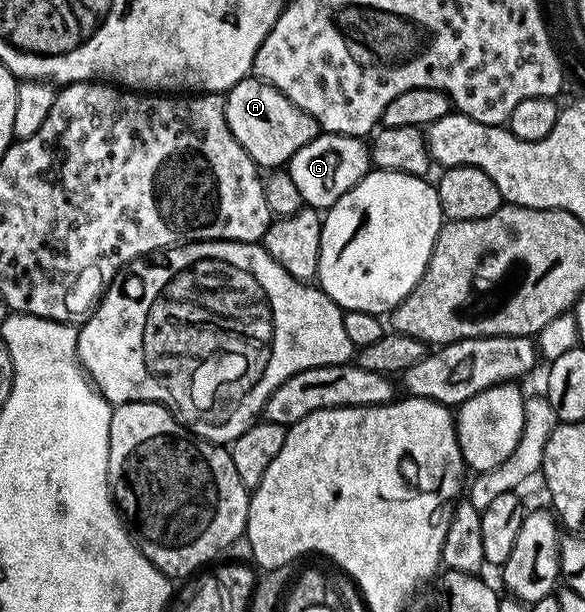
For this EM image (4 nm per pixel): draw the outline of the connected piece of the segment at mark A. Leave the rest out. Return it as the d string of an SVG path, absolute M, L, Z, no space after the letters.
M247 77L225 92L226 121L232 137L262 169L278 169L289 164L296 149L304 149L320 133L318 123L304 109L292 105L284 93L262 79Z

